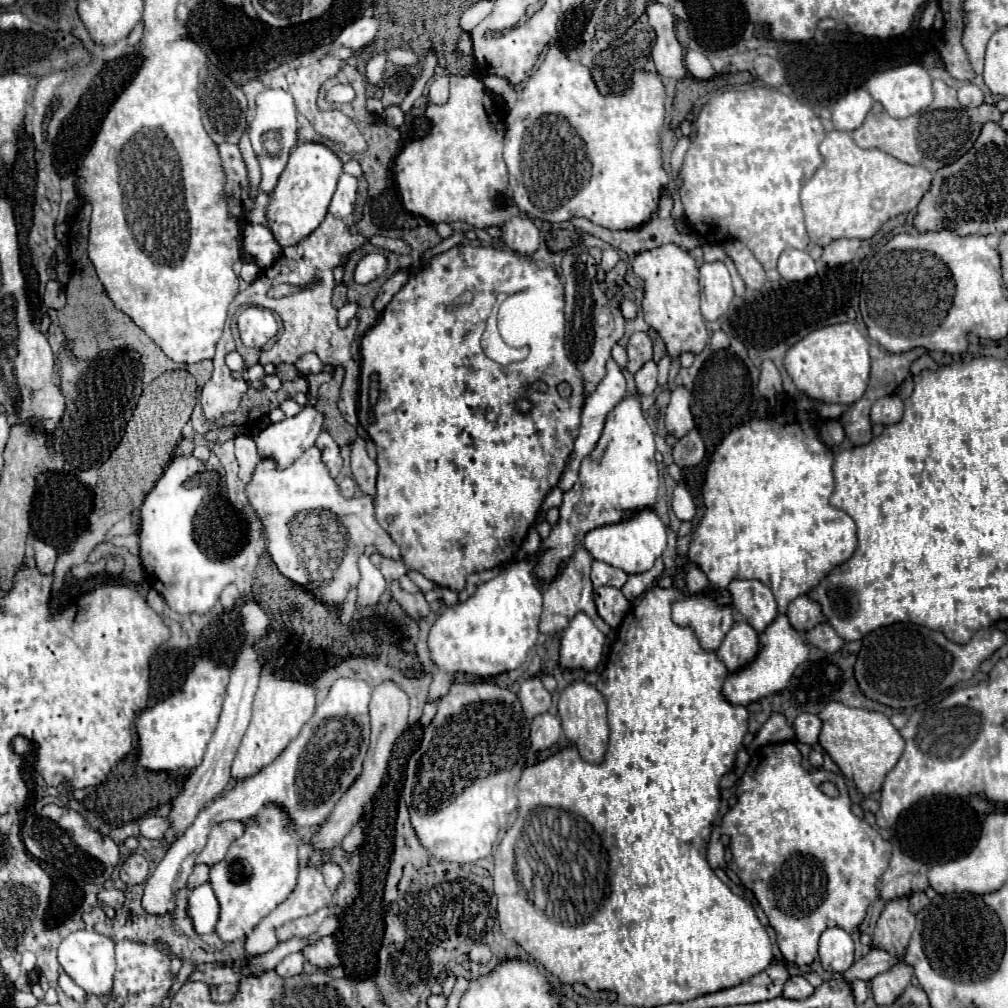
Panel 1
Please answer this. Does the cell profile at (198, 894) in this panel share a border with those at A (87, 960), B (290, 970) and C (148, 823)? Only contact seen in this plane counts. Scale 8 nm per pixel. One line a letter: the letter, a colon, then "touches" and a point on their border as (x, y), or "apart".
A: apart
B: apart
C: apart

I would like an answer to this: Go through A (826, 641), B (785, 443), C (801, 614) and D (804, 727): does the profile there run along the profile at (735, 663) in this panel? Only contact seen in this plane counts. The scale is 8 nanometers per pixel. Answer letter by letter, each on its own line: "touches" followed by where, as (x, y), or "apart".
A: apart
B: touches (725, 635)
C: apart
D: apart

